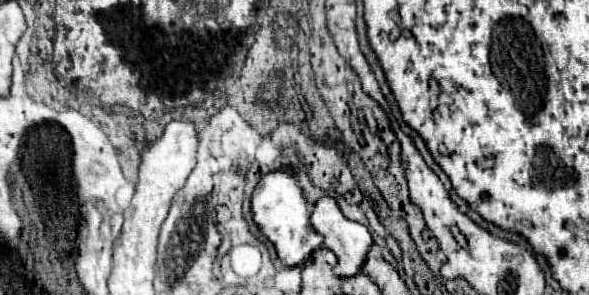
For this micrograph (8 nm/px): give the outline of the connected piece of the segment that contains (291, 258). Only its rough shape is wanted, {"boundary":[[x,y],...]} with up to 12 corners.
{"boundary":[[293,167],[251,197],[261,233],[289,267],[323,245]]}

